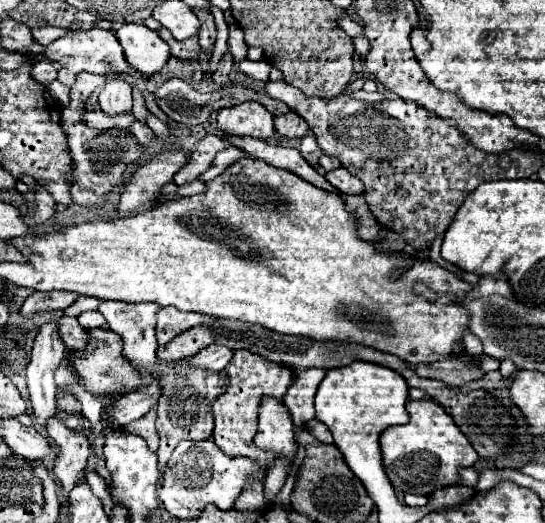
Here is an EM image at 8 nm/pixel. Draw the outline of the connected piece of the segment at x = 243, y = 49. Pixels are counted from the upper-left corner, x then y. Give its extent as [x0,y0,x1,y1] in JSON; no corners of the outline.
[227,24,249,66]

